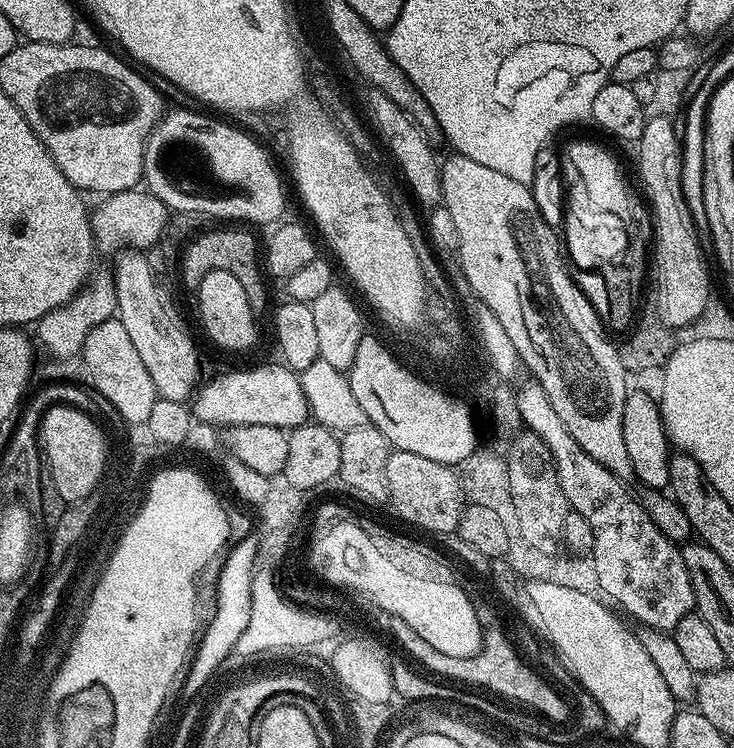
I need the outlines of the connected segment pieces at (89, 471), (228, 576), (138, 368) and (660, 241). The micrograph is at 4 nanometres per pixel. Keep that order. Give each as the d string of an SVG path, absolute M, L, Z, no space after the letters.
M67 406L51 408L40 422L40 447L43 455L52 460L56 484L59 484L60 492L64 496L84 496L92 488L92 484L95 484L96 476L100 473L104 450L100 436L96 433L96 423L89 413Z
M256 534L243 536L242 539L235 541L227 549L217 584L217 613L214 614L211 622L205 623L184 676L184 679L186 678L184 682L184 696L188 700L194 699L219 664L224 659L229 659L232 656L235 643L238 642L238 638L242 637L247 623L250 622L251 580L253 573L257 570L255 564L255 554L257 552L258 536Z
M118 318L102 322L90 334L86 334L82 361L84 372L92 383L91 391L101 401L105 400L128 424L147 425L150 410L158 399L154 382L150 382L150 373L142 362L134 342L126 335L126 326Z
M666 117L645 119L640 148L640 180L648 195L650 228L654 233L654 256L656 252L656 284L660 287L660 297L656 304L660 307L659 319L673 330L681 330L695 323L703 314L710 301L708 295L708 264L700 249L701 233L696 231L696 223L686 206L680 181L682 140L678 128Z

